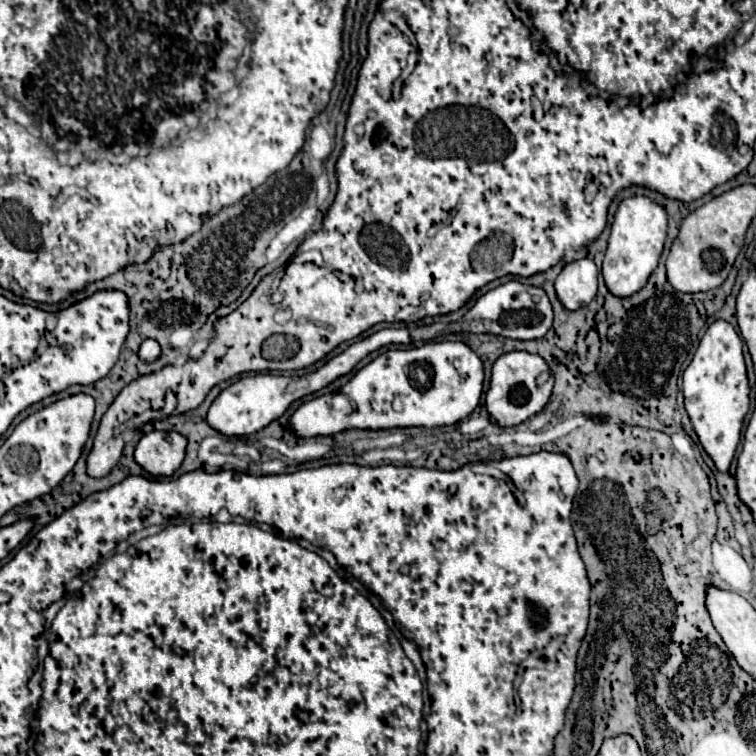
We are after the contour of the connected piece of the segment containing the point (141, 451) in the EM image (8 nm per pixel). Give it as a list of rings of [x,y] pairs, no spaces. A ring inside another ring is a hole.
[[[149,432],[145,434],[137,448],[135,460],[153,476],[171,476],[183,462],[187,448],[187,438],[179,432]]]

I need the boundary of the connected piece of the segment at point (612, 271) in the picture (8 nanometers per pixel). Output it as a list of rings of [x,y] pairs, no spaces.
[[[647,196],[625,198],[615,212],[615,220],[611,226],[611,236],[609,236],[609,246],[607,246],[603,270],[601,270],[607,288],[615,296],[623,296],[623,298],[641,290],[647,284],[651,272],[655,270],[655,266],[659,262],[665,238],[667,238],[667,212],[665,212],[665,208]]]

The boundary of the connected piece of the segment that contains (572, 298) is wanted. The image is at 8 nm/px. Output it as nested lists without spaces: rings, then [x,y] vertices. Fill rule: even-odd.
[[[581,258],[567,264],[555,280],[559,300],[569,310],[589,304],[597,294],[597,276],[599,270],[591,258]]]

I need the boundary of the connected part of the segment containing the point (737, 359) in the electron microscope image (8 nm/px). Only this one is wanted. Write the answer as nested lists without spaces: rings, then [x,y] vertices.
[[[715,320],[703,334],[691,364],[683,372],[683,394],[685,410],[701,446],[715,460],[717,470],[725,472],[733,462],[741,438],[743,418],[749,410],[749,382],[743,360],[743,340],[729,322]]]

